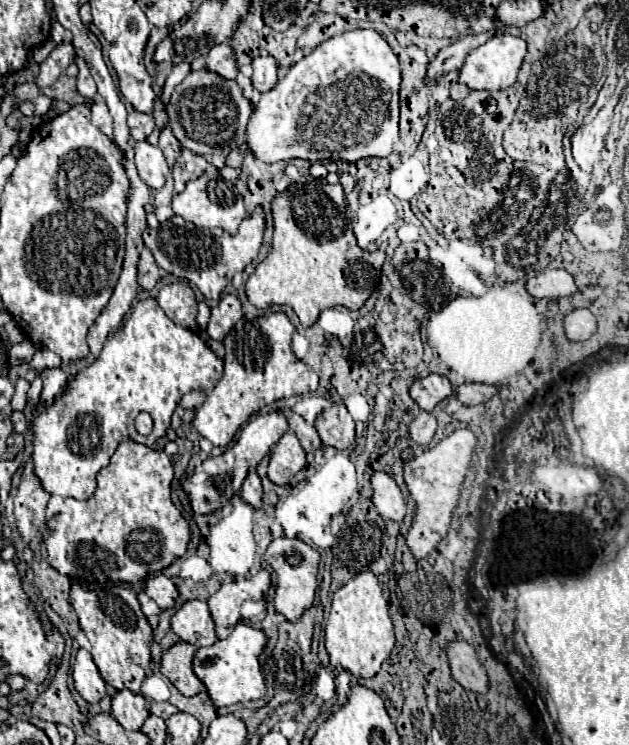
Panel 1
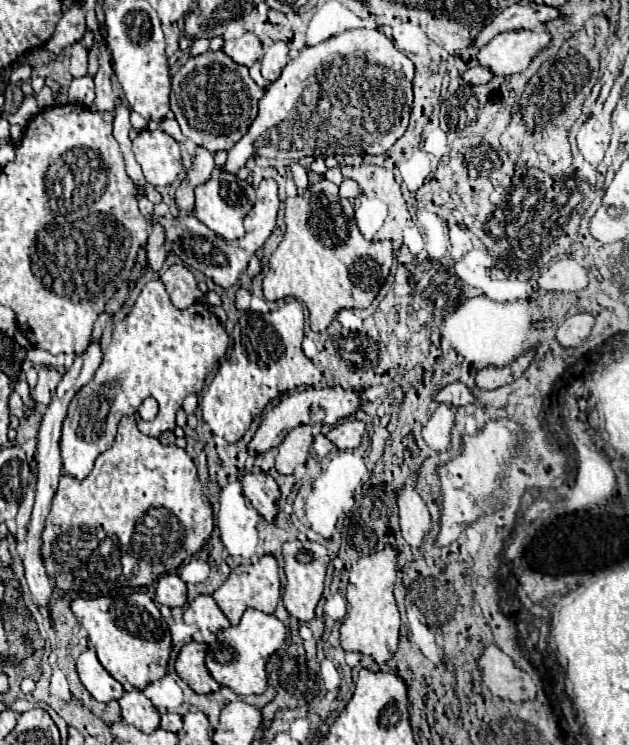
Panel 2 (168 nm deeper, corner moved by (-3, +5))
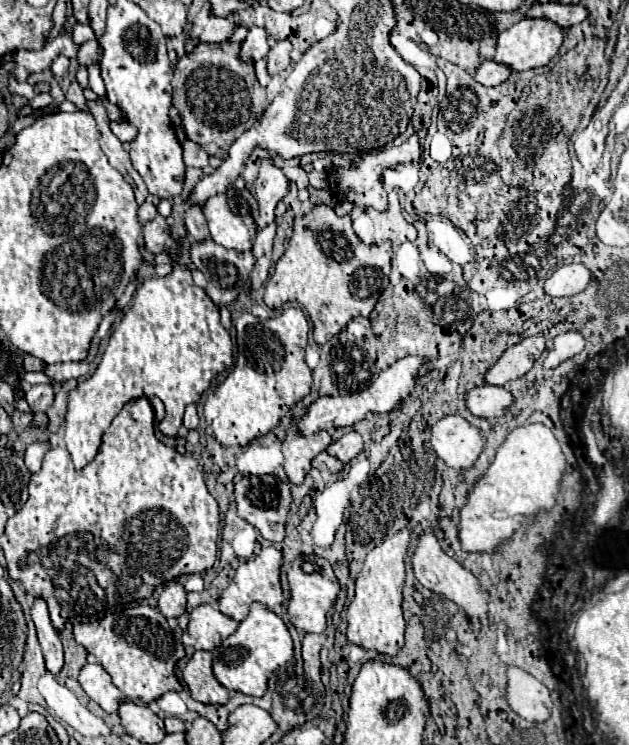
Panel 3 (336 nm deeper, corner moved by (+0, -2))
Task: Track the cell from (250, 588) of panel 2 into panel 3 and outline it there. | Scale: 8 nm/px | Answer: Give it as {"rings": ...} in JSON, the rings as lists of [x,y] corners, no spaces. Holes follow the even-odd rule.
{"rings":[[[267,546],[255,558],[251,558],[247,562],[241,562],[233,580],[231,580],[231,584],[223,590],[223,594],[219,598],[221,612],[225,612],[227,616],[241,622],[241,620],[245,620],[247,610],[249,610],[251,602],[255,602],[255,600],[267,604],[271,610],[275,606],[281,606],[283,604],[283,590],[281,590],[281,582],[279,582],[281,562],[283,562],[283,554],[275,546]]]}

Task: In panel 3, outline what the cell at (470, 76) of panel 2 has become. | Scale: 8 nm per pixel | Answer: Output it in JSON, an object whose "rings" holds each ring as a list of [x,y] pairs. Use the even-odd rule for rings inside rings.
{"rings":[[[485,60],[475,74],[475,80],[485,84],[485,86],[499,86],[503,84],[509,76],[511,76],[511,68],[507,64],[501,62],[493,62],[493,60]]]}

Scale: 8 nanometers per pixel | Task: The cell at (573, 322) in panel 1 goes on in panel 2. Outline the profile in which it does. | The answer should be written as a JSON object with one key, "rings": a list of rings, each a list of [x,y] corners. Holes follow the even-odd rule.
{"rings":[[[576,313],[568,317],[556,331],[556,339],[562,347],[576,347],[580,345],[594,327],[594,315],[590,313]]]}

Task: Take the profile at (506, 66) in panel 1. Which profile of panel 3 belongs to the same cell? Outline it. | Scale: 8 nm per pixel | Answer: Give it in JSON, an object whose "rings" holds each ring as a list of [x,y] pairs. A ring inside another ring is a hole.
{"rings":[[[525,16],[523,20],[519,20],[517,24],[513,24],[511,28],[507,28],[505,32],[499,34],[497,54],[493,60],[501,62],[501,64],[509,64],[515,72],[537,68],[537,66],[547,66],[551,62],[551,58],[559,52],[561,44],[563,44],[563,28],[559,24],[555,24],[549,18]]]}

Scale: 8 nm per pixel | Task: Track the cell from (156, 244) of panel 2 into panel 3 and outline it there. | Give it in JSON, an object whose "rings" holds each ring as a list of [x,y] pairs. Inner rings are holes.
{"rings":[[[157,214],[151,222],[143,226],[145,248],[151,254],[161,254],[167,250],[167,236],[169,236],[169,224],[161,214]]]}

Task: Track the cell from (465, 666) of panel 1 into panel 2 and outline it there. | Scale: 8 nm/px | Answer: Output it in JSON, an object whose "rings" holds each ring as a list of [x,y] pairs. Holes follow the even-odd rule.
{"rings":[[[486,645],[476,663],[482,673],[484,685],[492,691],[492,695],[508,697],[516,703],[534,699],[536,687],[530,675],[516,669],[512,659],[504,655],[496,645]]]}

